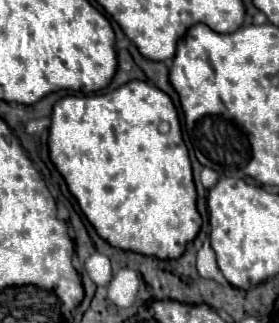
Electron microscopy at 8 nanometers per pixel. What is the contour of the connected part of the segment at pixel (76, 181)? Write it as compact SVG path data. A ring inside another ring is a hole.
M132 80L120 88L116 88L114 92L108 94L92 94L92 96L66 96L62 100L58 100L54 104L52 110L52 126L50 126L50 138L48 138L48 148L50 148L50 158L56 164L56 168L60 170L60 174L64 176L70 192L76 196L82 212L86 214L86 218L92 222L92 226L96 228L96 232L108 240L112 246L122 248L122 250L132 250L132 252L140 252L146 256L156 256L156 258L178 258L184 254L186 246L196 238L196 234L200 232L200 224L202 218L198 214L196 208L196 186L194 186L194 178L192 178L192 164L190 164L190 156L188 156L188 148L182 140L182 126L180 126L180 116L178 110L172 102L172 98L162 92L160 88L142 82L142 80Z

